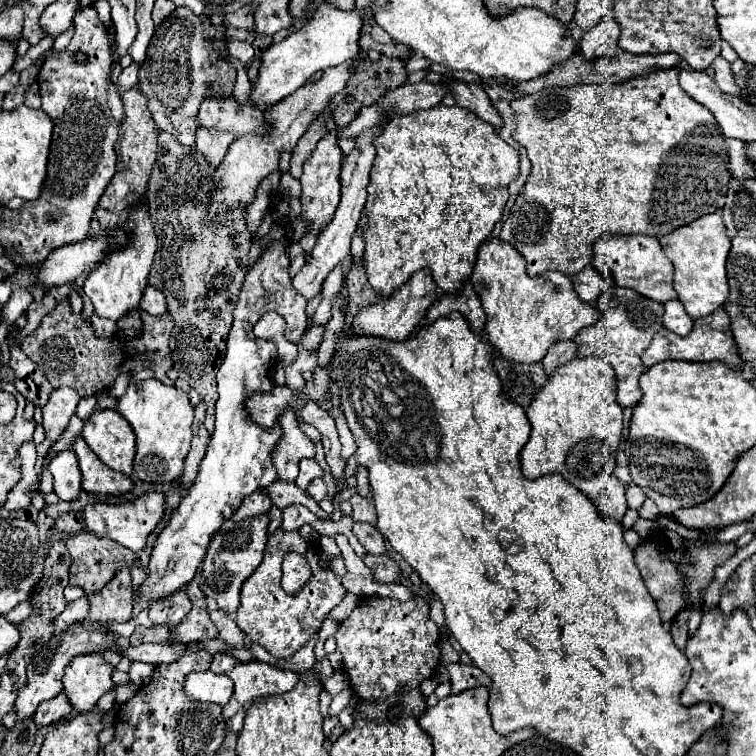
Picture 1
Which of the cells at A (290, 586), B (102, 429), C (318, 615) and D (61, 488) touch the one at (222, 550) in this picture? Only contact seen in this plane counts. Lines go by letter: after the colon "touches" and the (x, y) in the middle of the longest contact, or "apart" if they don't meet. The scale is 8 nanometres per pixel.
A: apart
B: apart
C: touches (251, 574)
D: apart

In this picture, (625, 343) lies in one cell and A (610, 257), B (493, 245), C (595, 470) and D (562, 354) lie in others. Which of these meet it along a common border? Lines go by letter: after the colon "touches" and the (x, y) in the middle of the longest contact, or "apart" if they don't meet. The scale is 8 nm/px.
A: touches (639, 294)
B: touches (590, 324)
C: touches (613, 372)
D: touches (576, 348)

